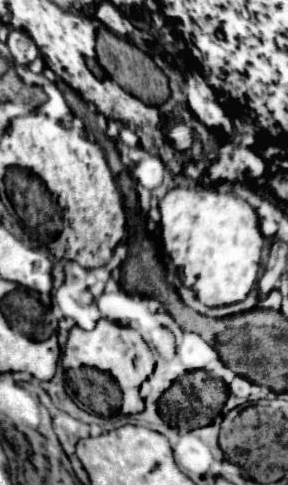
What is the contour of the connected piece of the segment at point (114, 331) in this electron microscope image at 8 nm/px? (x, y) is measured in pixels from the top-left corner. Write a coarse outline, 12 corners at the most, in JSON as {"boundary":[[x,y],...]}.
{"boundary":[[101,318],[71,328],[64,370],[109,372],[121,412],[143,412],[155,358],[139,332]]}

